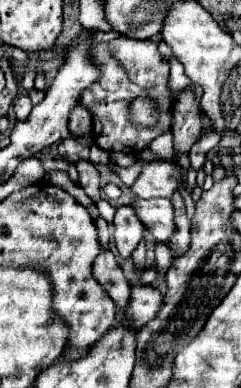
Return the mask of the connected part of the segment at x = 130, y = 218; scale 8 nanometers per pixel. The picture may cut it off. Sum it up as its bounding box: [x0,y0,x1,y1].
[115,207,143,259]

